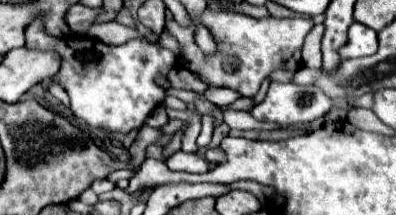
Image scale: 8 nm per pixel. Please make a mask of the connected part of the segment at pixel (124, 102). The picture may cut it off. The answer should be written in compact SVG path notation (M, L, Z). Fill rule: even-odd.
M35 21L27 31L25 31L25 37L27 37L27 43L25 45L35 45L35 49L55 49L61 59L63 59L63 65L59 69L59 73L55 75L55 79L51 81L59 81L67 93L69 93L69 107L73 111L73 115L77 119L83 119L85 123L93 125L93 127L101 127L103 131L117 131L117 133L129 133L131 129L139 129L143 127L145 123L145 117L163 101L165 97L165 89L161 89L157 83L155 83L155 77L157 75L167 75L173 67L175 67L175 55L161 47L161 45L151 45L147 43L145 39L137 41L129 41L125 45L119 45L119 47L113 47L113 45L105 45L97 39L79 39L79 37L69 37L69 39L55 39L47 33L43 33L43 25L41 21Z

